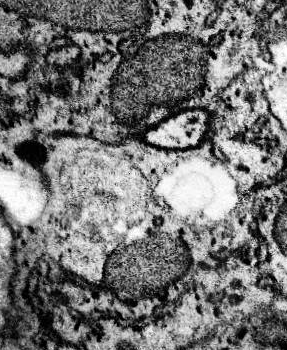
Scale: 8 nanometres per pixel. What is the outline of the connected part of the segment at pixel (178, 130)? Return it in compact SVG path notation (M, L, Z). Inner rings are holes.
M188 109L148 129L146 133L142 133L142 139L162 149L198 147L206 139L208 121L210 113L206 109L194 109L194 111Z

